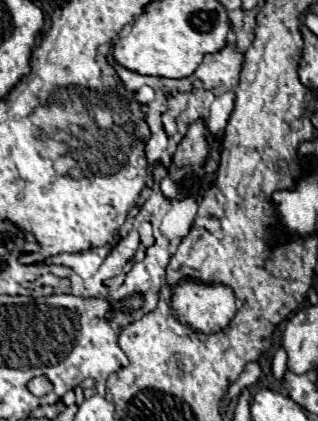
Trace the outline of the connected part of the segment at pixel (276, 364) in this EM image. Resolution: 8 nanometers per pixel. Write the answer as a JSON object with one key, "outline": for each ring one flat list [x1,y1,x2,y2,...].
{"outline":[[279,349,279,351,275,353,273,363,271,363,271,371,273,371,273,377,275,377,277,381,283,381,283,375,285,375,285,371,287,371,287,355,285,355,283,349]]}

